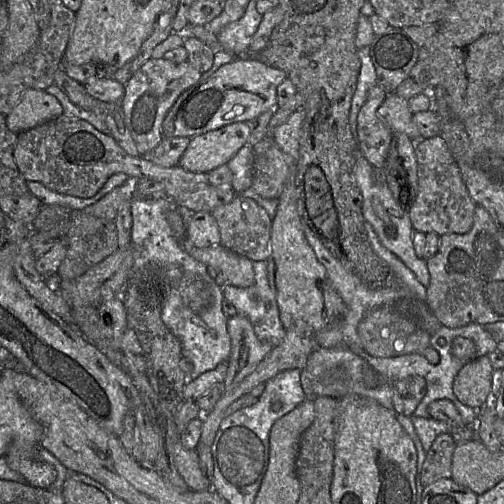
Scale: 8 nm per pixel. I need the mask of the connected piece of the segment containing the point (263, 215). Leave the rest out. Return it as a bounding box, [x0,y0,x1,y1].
[210,195,271,261]

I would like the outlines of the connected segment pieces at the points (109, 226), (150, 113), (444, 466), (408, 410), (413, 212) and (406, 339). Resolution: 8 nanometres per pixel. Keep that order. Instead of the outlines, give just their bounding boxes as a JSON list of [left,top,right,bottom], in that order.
[[26,173,132,279],[120,58,201,157],[421,434,456,486],[392,376,427,416],[409,135,478,236],[357,305,440,364]]

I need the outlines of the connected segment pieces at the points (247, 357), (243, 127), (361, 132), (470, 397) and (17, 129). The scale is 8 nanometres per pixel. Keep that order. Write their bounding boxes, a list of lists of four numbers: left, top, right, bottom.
[[224,314,274,391],[178,122,249,173],[357,85,394,170],[453,356,494,409],[5,89,63,134]]

